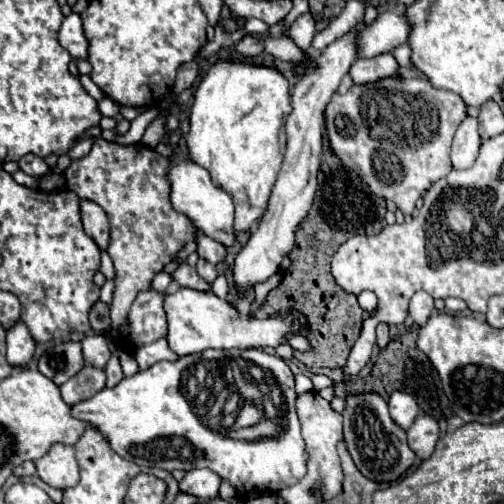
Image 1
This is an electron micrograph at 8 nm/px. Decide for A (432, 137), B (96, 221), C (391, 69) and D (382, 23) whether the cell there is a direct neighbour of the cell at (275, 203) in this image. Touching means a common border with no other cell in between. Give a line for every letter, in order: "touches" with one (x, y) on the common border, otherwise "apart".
A: touches (324, 114)
B: apart
C: touches (351, 64)
D: touches (357, 43)

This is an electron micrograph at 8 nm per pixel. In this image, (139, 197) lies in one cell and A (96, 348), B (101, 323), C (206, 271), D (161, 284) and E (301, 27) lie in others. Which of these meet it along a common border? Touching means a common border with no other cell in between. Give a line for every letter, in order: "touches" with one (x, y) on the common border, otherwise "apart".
A: touches (108, 349)
B: touches (110, 320)
C: apart
D: touches (153, 278)
E: apart

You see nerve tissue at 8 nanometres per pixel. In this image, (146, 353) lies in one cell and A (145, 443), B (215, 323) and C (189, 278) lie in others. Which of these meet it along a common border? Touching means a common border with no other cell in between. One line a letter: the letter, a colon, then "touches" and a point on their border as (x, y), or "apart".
A: touches (159, 361)
B: touches (170, 348)
C: apart

